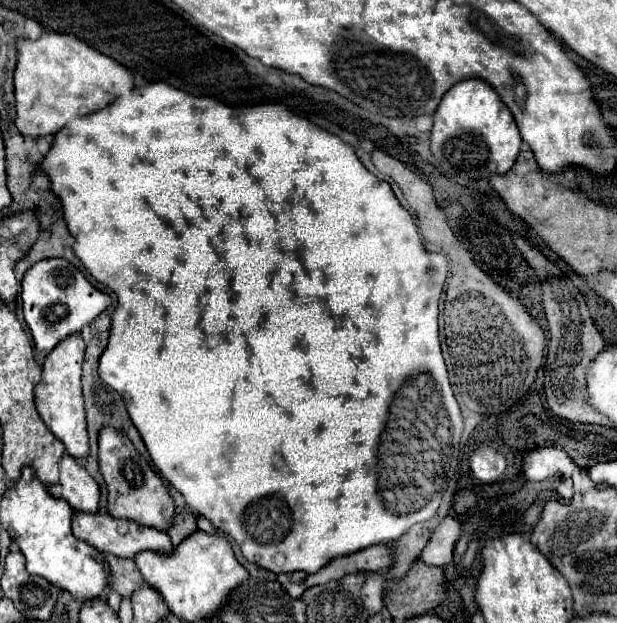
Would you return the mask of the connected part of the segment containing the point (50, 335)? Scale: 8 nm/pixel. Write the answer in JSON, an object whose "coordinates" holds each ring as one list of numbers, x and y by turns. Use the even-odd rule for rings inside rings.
{"coordinates":[[45,259,45,261,39,261,35,263,23,277,23,293,21,293,21,299,23,299,23,317,25,317,25,323,33,335,33,343,35,343,35,349,39,355,47,355,51,353,65,337,69,335,75,335,75,333,81,333,83,327,91,325,109,305,111,305,111,299,109,295,97,291,85,277,81,271,77,271,69,261,65,259]]}

